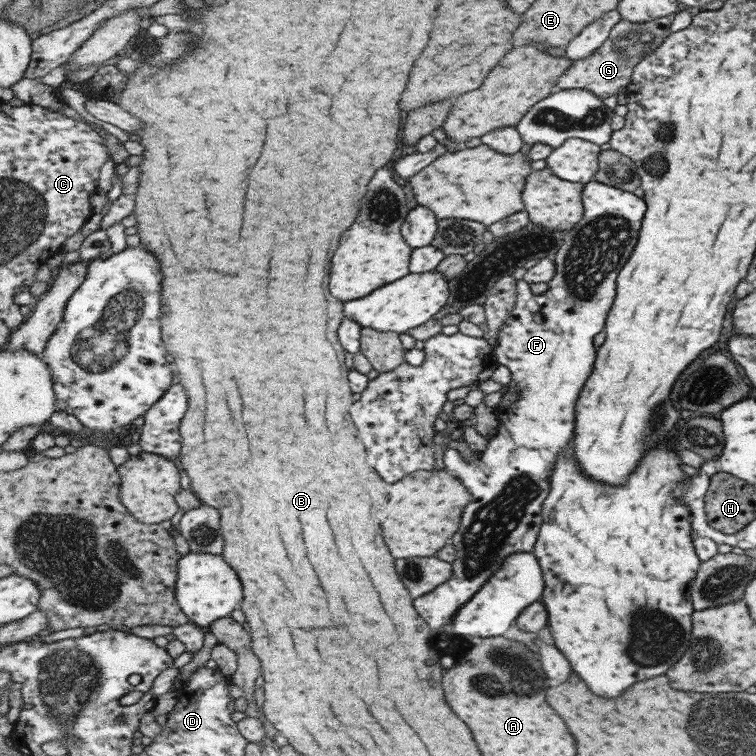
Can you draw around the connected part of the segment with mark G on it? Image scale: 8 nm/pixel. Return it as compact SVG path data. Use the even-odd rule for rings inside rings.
M663 16L649 20L649 22L635 23L621 19L611 30L603 44L587 58L572 62L571 68L564 72L564 75L555 86L555 92L570 89L580 89L591 92L603 100L605 97L614 95L622 90L631 80L632 70L647 53L651 53L663 39L669 35L669 26L673 18Z

